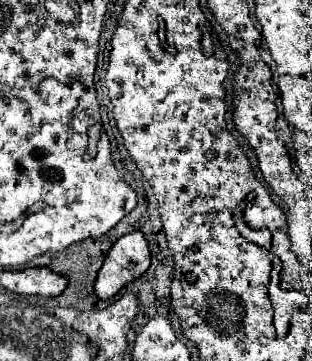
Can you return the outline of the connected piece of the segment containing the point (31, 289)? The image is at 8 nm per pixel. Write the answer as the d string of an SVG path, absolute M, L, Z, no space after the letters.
M27 268L17 272L17 292L19 294L39 294L39 296L57 296L65 290L67 280L57 276L49 268Z

